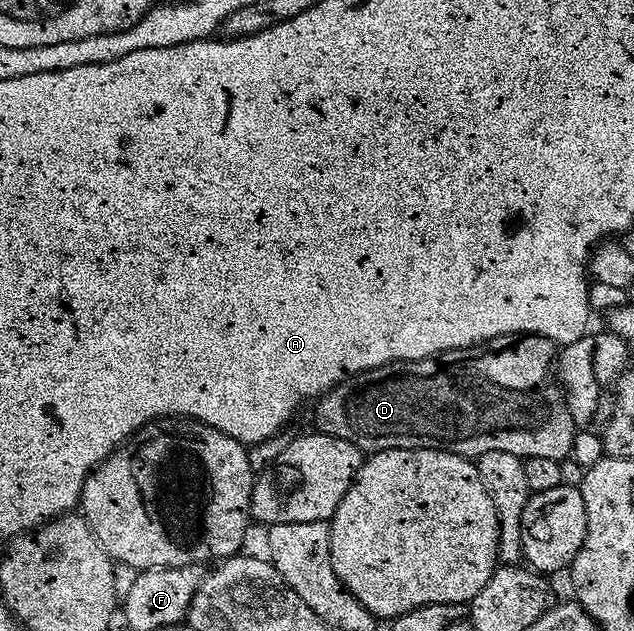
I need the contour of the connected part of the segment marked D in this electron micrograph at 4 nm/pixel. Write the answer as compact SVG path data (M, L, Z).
M521 333L505 337L494 337L492 341L484 341L482 345L473 345L470 349L451 349L447 353L439 353L435 357L426 357L420 361L394 361L383 365L379 369L371 369L368 373L356 373L348 376L347 380L339 382L328 393L314 402L315 425L314 428L320 433L337 435L337 439L349 439L364 454L378 453L381 449L417 449L420 447L450 447L453 452L462 457L478 459L485 455L485 451L509 451L509 455L518 457L533 457L535 459L553 459L562 462L570 458L573 439L577 432L576 414L570 408L565 407L559 401L551 402L543 397L543 384L547 381L547 372L552 372L553 357L547 352L553 349L552 342L536 333Z

